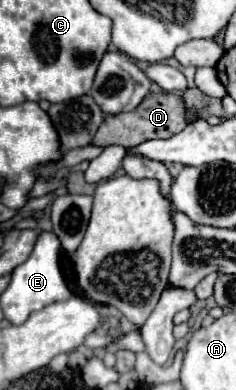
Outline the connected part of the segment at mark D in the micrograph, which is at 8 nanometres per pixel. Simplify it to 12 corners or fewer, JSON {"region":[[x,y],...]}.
{"region":[[148,92],[136,110],[106,116],[100,148],[170,138],[188,126],[174,92]]}

